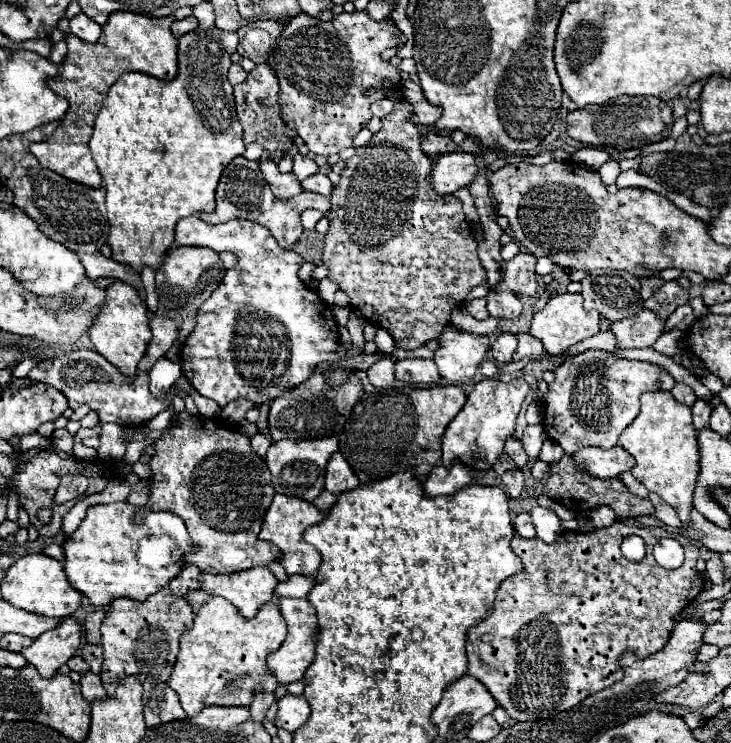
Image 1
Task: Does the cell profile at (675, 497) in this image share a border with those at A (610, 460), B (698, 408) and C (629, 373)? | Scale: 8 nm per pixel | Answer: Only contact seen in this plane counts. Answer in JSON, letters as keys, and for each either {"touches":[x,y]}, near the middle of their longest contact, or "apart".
{"A":{"touches":[629,454]},"B":{"touches":[692,419]},"C":{"touches":[640,408]}}

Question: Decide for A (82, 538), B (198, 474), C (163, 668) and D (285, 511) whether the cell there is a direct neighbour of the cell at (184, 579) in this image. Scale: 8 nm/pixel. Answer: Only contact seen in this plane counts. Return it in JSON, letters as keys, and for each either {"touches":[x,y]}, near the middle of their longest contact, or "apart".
{"A":{"touches":[176,574]},"B":{"touches":[195,564]},"C":{"touches":[173,592]},"D":"apart"}

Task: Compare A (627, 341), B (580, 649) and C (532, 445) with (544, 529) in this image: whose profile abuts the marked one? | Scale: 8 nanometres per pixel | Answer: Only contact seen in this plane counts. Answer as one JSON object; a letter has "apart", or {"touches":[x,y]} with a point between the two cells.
{"A":"apart","B":{"touches":[548,542]},"C":"apart"}

